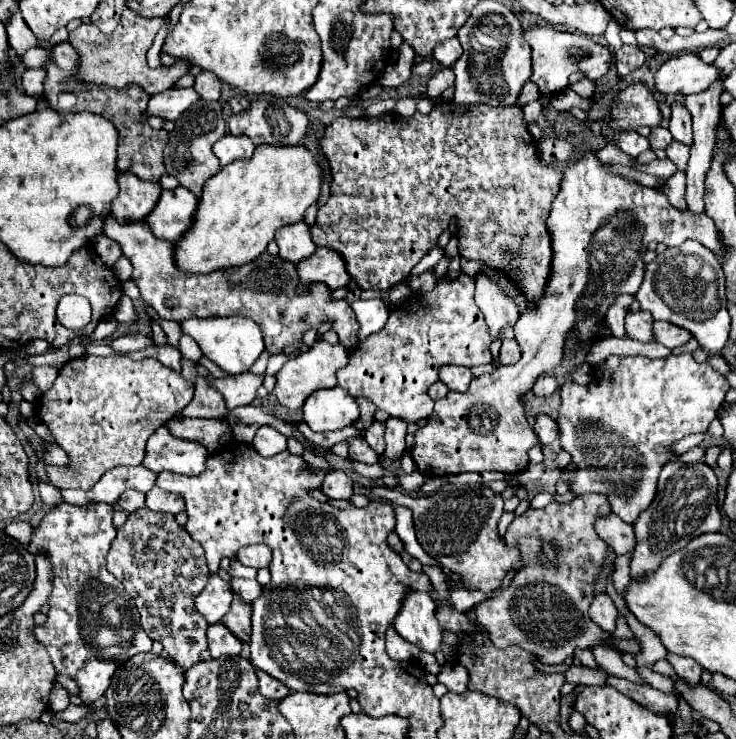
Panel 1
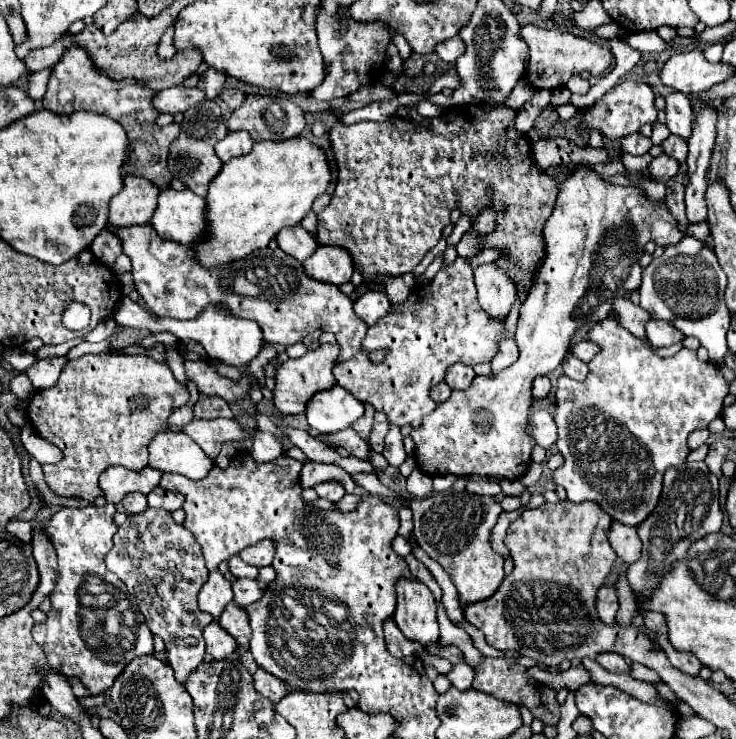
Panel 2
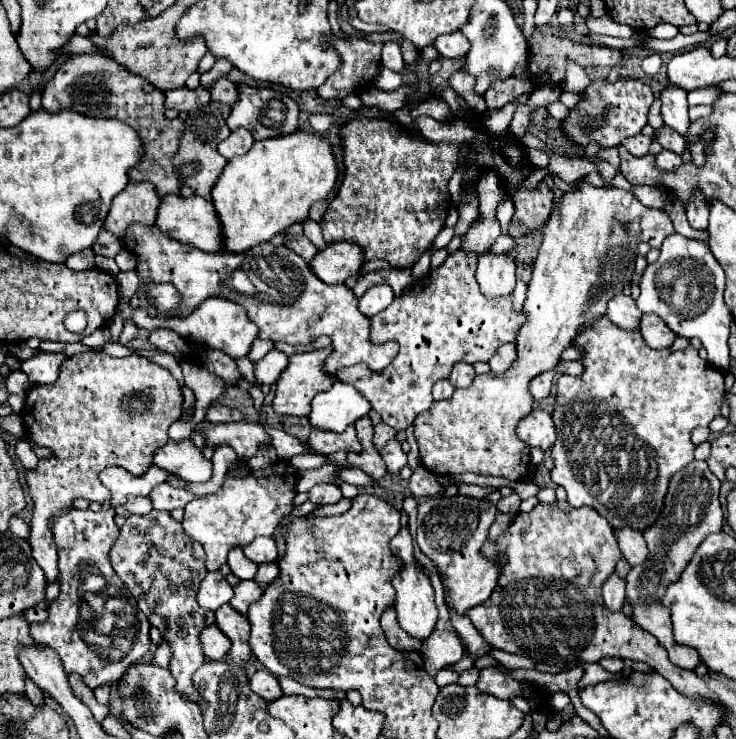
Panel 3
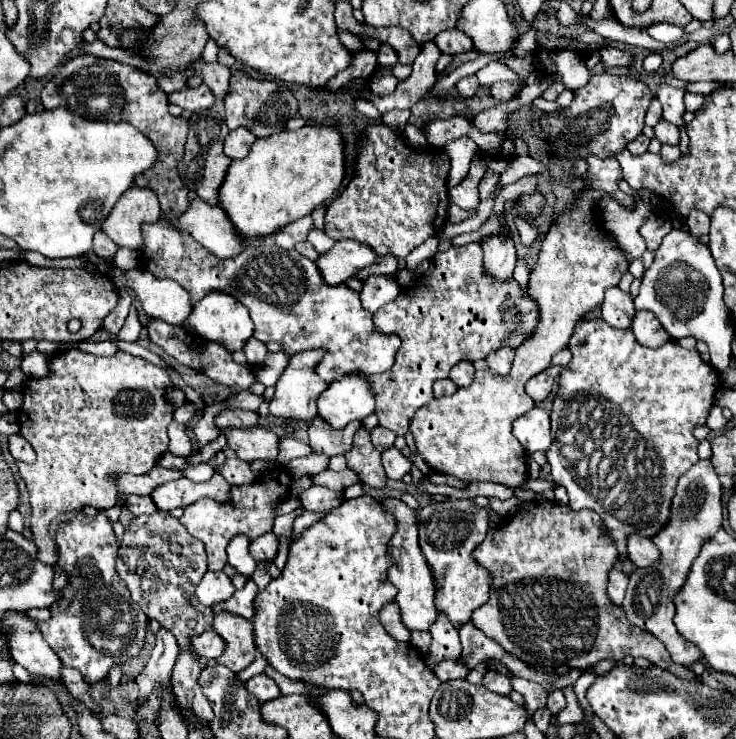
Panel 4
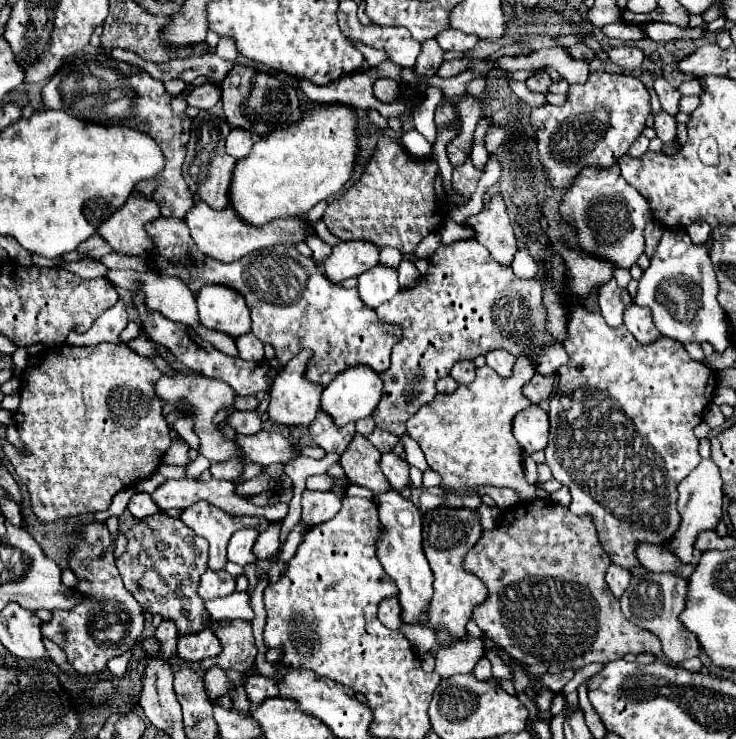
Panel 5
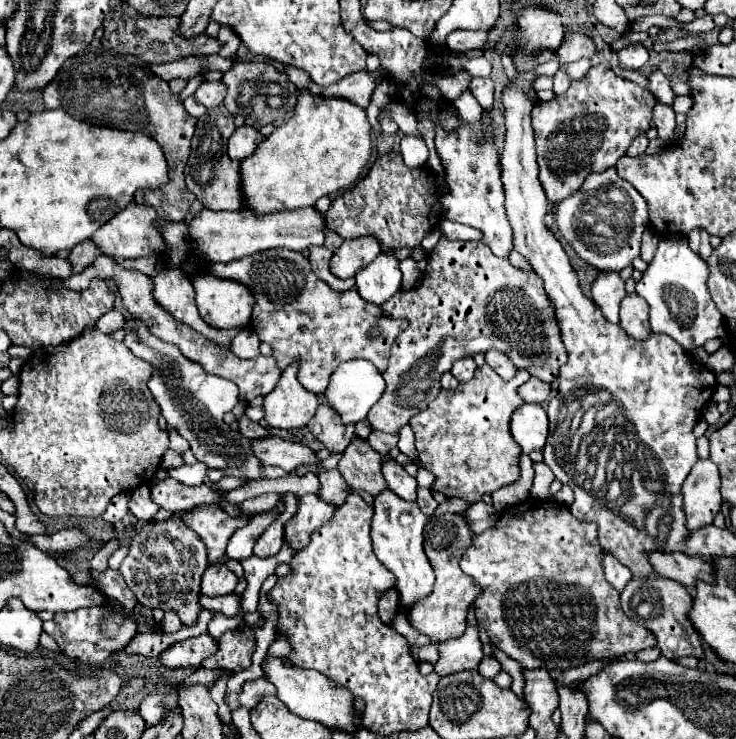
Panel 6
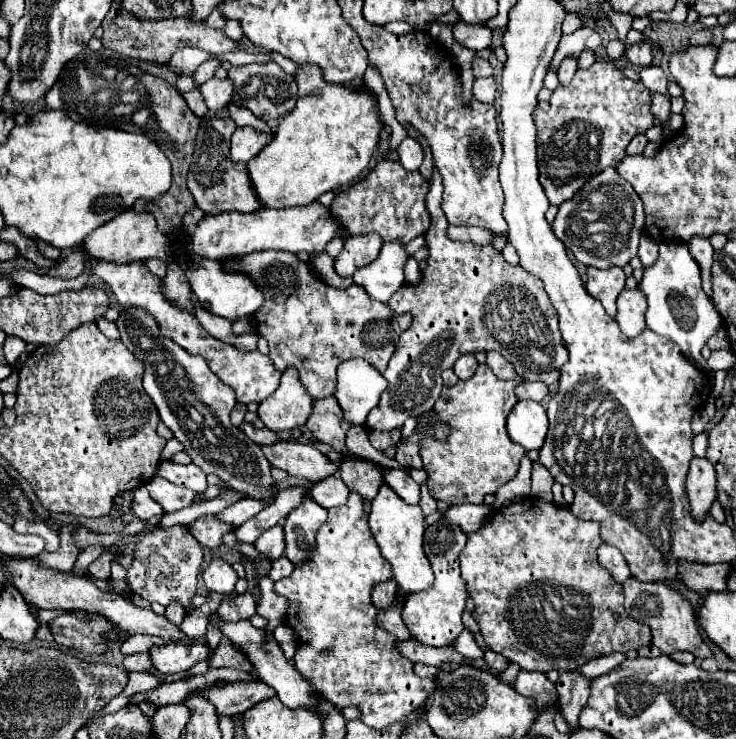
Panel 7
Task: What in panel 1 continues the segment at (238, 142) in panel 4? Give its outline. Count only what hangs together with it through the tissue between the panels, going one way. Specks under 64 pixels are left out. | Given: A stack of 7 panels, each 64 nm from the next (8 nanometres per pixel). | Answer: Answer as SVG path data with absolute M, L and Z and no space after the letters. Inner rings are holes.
M224 136L220 142L214 144L214 154L220 160L220 166L232 164L236 160L248 160L254 154L252 140L248 136Z

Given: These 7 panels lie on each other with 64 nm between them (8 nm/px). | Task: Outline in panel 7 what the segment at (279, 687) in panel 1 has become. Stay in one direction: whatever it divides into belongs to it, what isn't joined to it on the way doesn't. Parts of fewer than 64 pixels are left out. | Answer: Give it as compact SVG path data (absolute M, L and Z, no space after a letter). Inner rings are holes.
M262 680L254 682L226 682L224 686L212 686L206 690L198 690L206 700L216 706L218 714L236 716L256 706L262 700L268 700L274 694L274 688L264 684Z

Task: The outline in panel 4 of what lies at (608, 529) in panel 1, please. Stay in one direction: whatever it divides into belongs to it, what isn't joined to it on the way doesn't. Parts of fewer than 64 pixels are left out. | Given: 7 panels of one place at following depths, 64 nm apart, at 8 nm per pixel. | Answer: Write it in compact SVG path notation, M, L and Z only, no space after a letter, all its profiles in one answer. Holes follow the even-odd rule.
M634 532L634 534L628 534L628 558L638 568L646 568L660 558L660 552L650 538L644 538Z

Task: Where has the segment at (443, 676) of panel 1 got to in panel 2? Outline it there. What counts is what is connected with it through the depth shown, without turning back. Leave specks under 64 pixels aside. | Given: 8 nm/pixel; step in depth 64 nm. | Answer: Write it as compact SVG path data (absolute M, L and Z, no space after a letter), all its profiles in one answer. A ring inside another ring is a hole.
M458 662L452 666L452 670L446 674L446 678L450 680L450 684L458 690L468 690L474 682L474 670L472 666L468 666L466 662Z

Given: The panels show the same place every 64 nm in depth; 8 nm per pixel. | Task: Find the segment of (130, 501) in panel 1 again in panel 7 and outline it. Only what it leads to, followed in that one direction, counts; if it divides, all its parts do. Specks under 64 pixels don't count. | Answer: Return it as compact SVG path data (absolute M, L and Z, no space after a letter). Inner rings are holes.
M136 488L136 492L132 492L132 494L134 494L132 512L134 512L140 520L150 520L152 516L164 514L162 506L148 496L148 490L146 490L146 488Z

